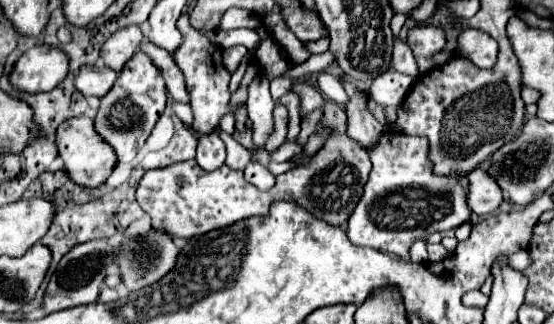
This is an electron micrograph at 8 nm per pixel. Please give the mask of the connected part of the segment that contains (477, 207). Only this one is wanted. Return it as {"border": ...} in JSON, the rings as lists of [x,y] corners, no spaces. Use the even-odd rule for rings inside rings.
{"border":[[[482,167],[474,169],[468,175],[468,181],[470,181],[470,187],[468,187],[468,205],[470,205],[470,209],[476,215],[494,213],[502,205],[502,201],[504,201],[502,189],[490,177],[488,169],[482,169]]]}

